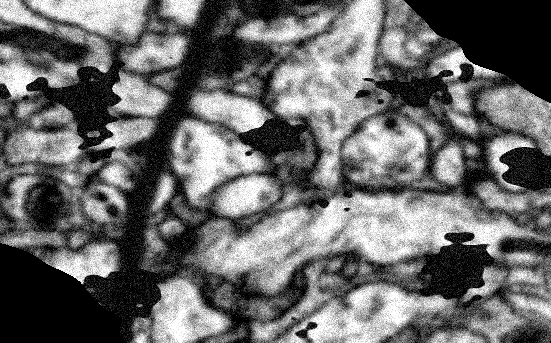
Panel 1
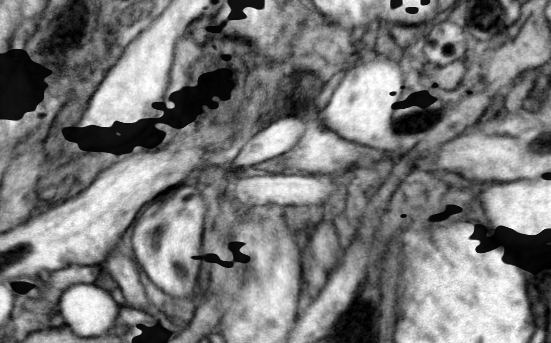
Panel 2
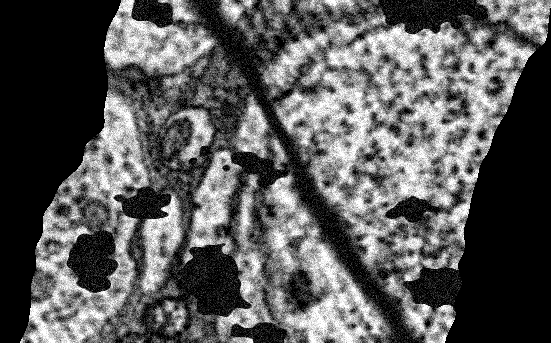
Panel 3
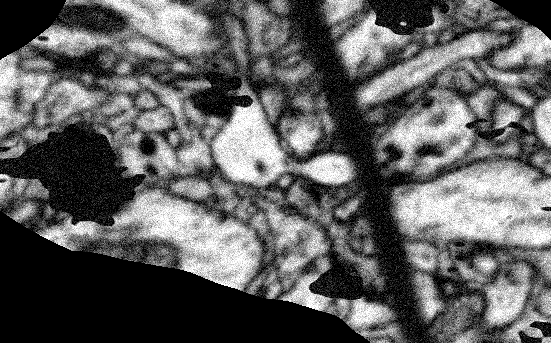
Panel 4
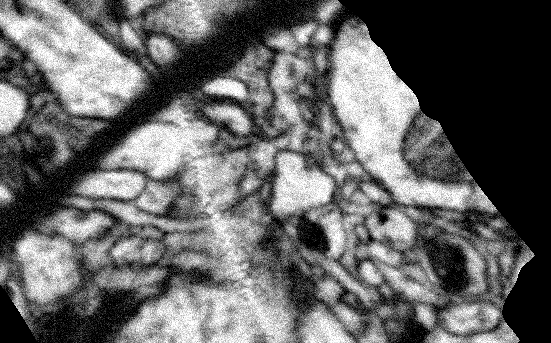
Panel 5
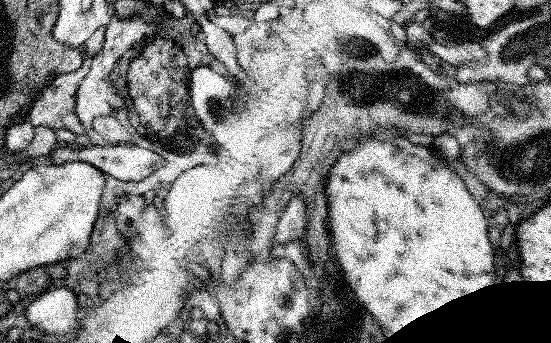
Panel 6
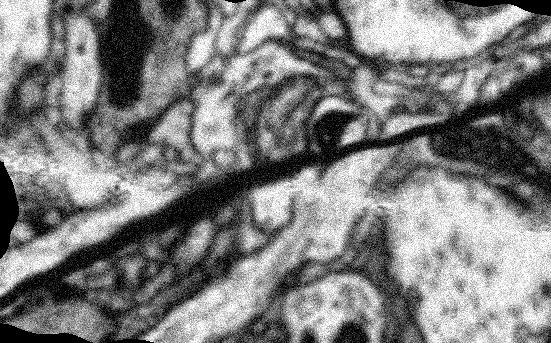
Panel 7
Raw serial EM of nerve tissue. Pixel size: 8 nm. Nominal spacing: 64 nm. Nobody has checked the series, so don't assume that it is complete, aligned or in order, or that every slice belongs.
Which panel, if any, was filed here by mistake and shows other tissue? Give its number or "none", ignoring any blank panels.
3

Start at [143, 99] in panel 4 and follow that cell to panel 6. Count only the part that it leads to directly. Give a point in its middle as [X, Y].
[416, 33]

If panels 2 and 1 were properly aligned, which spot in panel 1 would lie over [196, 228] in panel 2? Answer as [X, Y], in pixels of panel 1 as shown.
[360, 136]

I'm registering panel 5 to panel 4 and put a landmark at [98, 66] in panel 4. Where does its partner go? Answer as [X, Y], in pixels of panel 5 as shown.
[409, 329]

